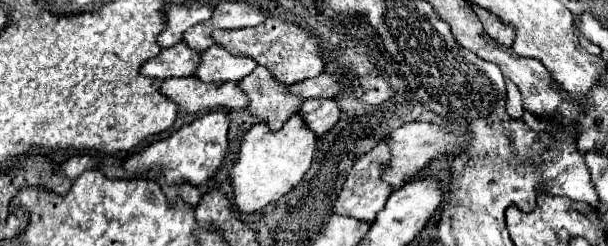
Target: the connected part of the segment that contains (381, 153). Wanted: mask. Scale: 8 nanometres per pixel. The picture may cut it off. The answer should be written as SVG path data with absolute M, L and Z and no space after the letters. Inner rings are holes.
M381 140L371 152L363 154L363 156L355 162L355 166L349 170L349 176L347 176L347 180L345 180L345 184L343 184L343 190L341 190L341 194L339 194L339 198L337 198L337 202L335 202L335 212L337 212L337 214L345 214L345 216L351 216L351 218L369 222L369 224L375 220L377 212L385 206L387 198L389 198L391 192L393 192L393 188L381 178L383 170L385 170L387 164L389 164L389 154L391 154L391 150L389 150L387 140Z

